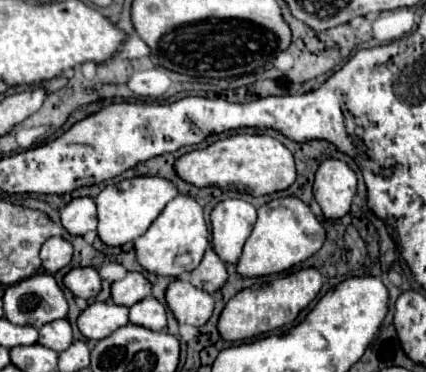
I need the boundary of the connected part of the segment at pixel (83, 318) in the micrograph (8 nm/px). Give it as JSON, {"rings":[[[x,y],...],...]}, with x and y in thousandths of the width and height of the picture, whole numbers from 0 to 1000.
{"rings":[[[214,815],[181,858],[181,879],[200,911],[232,917],[261,901],[270,884],[303,868],[303,831],[289,820],[251,815]]]}

